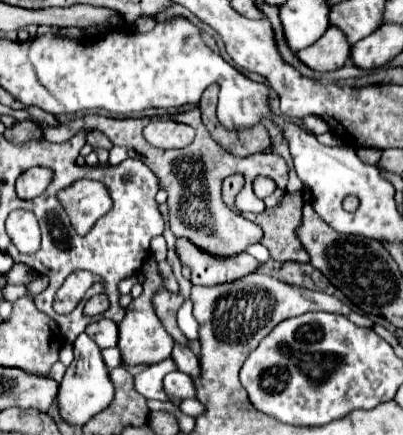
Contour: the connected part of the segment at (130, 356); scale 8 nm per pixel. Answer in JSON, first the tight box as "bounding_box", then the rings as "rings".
{"bounding_box":[118,257,172,367],"rings":[[[150,257],[146,263],[144,263],[144,275],[146,275],[146,281],[144,281],[144,291],[138,299],[134,299],[128,307],[126,307],[126,317],[122,323],[118,323],[120,327],[120,339],[118,339],[118,349],[120,349],[120,357],[122,357],[122,365],[124,367],[130,367],[130,365],[136,365],[136,363],[146,363],[146,365],[152,365],[152,363],[158,363],[166,357],[170,357],[170,351],[172,351],[172,337],[166,333],[166,329],[162,327],[160,319],[156,317],[154,313],[154,305],[152,305],[152,299],[154,299],[154,293],[160,291],[164,287],[162,283],[162,277],[160,277],[160,269],[158,269],[158,263],[154,257]]]}

